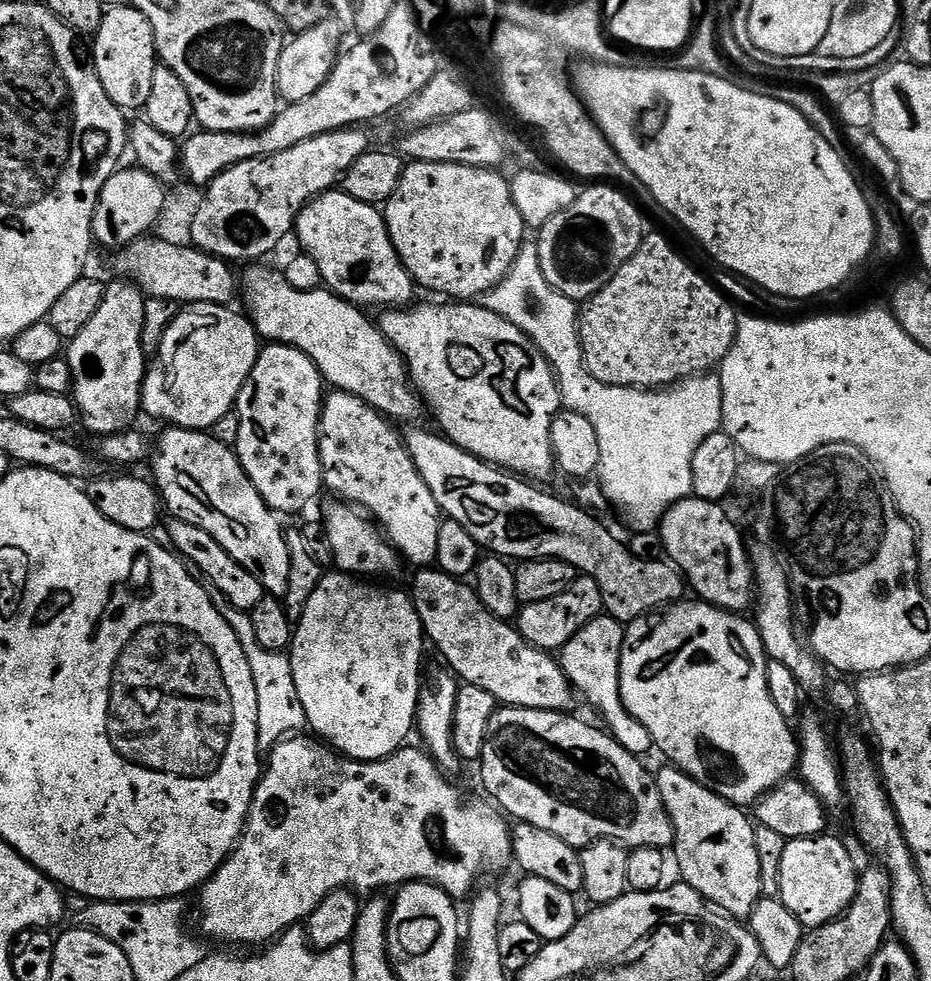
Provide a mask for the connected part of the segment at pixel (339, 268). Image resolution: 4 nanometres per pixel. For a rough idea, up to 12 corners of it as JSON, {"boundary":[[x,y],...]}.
{"boundary":[[315,196],[294,240],[323,287],[357,308],[413,303],[417,285],[377,205]]}

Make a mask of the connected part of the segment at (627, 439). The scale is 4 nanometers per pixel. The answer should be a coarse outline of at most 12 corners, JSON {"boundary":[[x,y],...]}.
{"boundary":[[520,246],[484,307],[544,351],[560,402],[598,437],[598,480],[629,533],[693,495],[721,431],[716,374],[598,382],[577,301]]}

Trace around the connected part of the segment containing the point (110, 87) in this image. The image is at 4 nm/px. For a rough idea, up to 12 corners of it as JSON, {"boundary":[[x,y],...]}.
{"boundary":[[108,8],[91,44],[102,90],[143,109],[158,63],[154,30]]}

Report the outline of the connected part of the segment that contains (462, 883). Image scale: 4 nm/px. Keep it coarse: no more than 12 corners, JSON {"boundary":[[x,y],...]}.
{"boundary":[[427,751],[267,753],[201,930],[267,946],[339,888],[467,897],[499,807]]}

